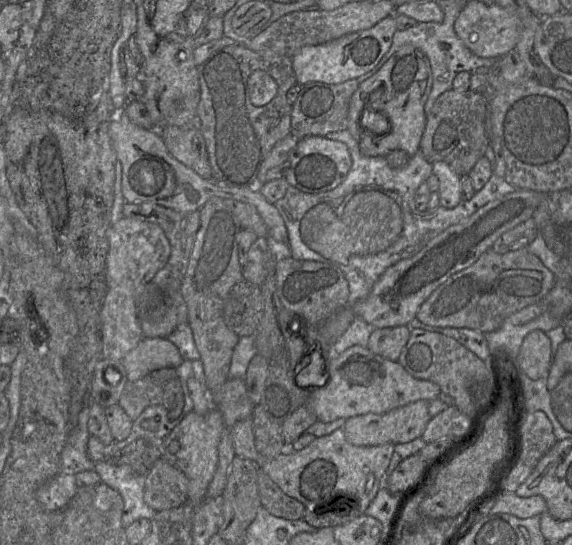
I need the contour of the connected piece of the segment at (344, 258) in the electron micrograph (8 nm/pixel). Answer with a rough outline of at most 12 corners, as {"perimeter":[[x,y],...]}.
{"perimeter":[[363,155],[334,189],[274,205],[291,257],[340,266],[348,305],[387,268],[517,190],[493,172],[470,200],[419,211],[433,174]]}

